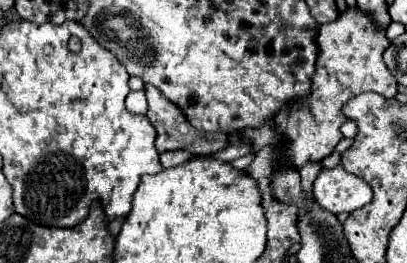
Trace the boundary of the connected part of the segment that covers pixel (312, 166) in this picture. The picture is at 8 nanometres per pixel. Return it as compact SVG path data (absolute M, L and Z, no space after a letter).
M306 162L306 166L300 168L300 174L302 174L302 188L304 188L304 194L312 194L312 182L316 180L318 172L322 170L320 164L316 162Z

